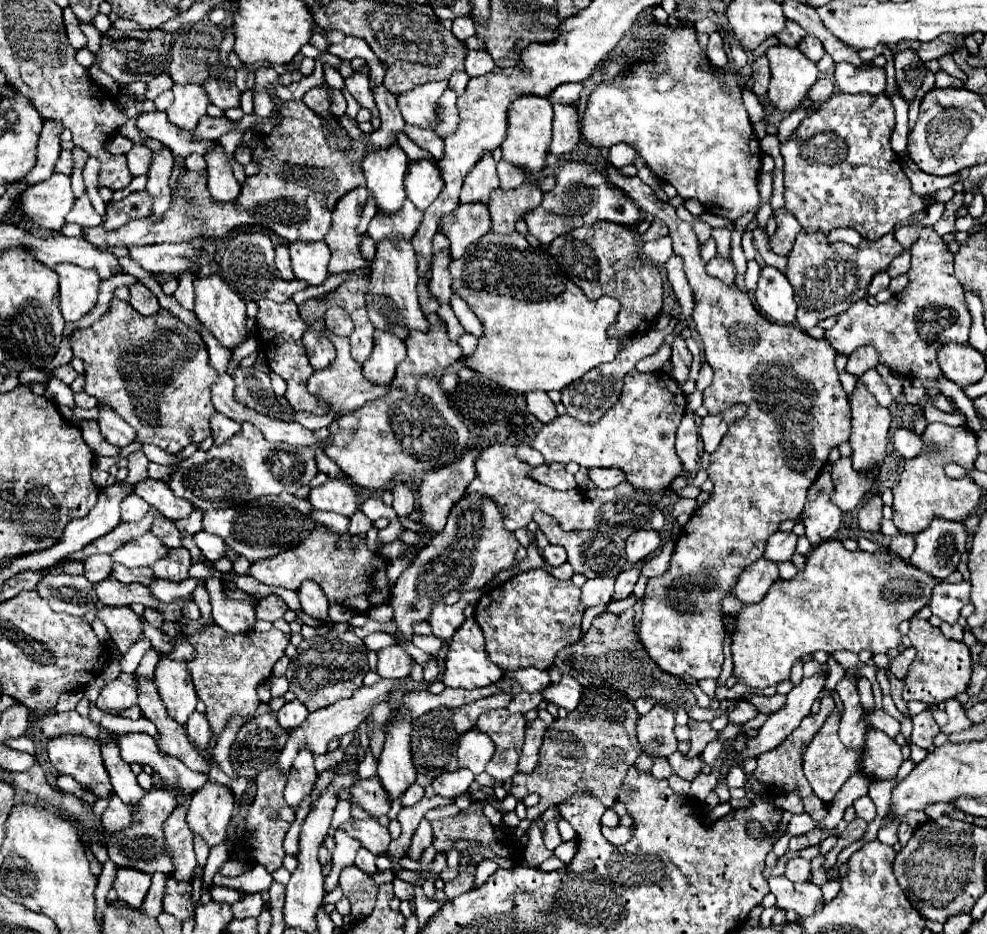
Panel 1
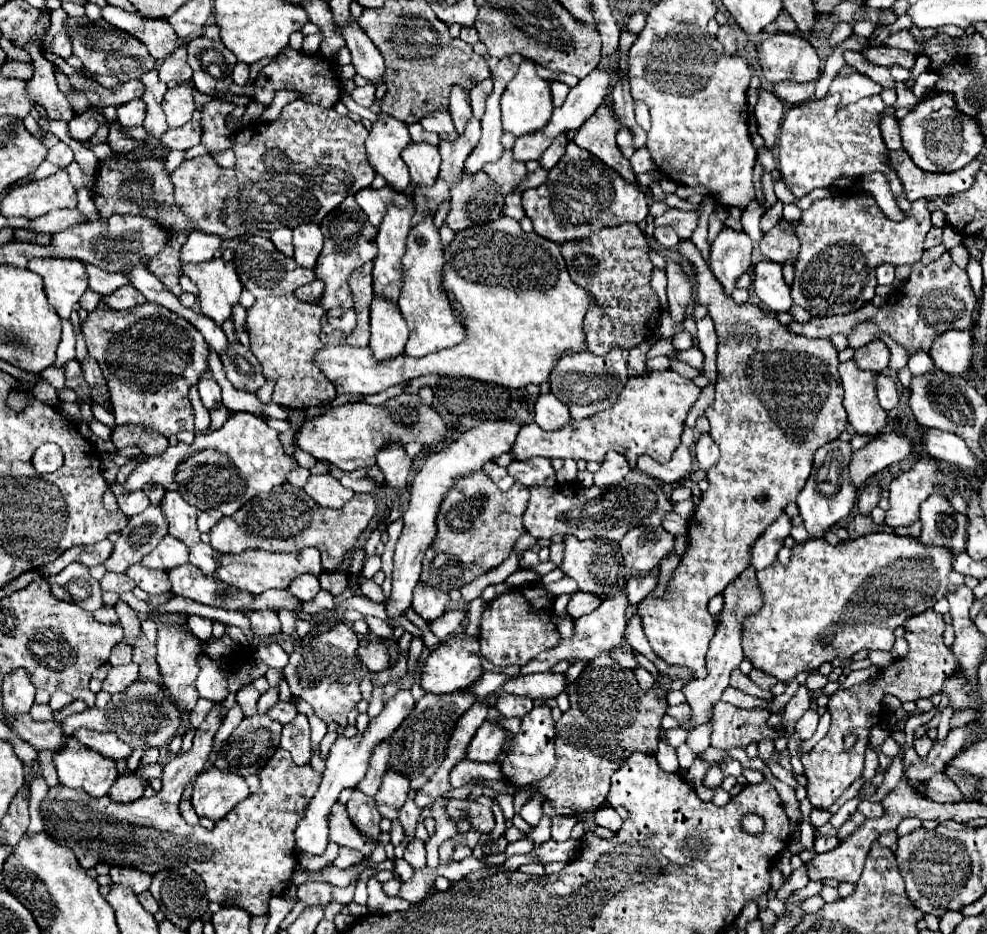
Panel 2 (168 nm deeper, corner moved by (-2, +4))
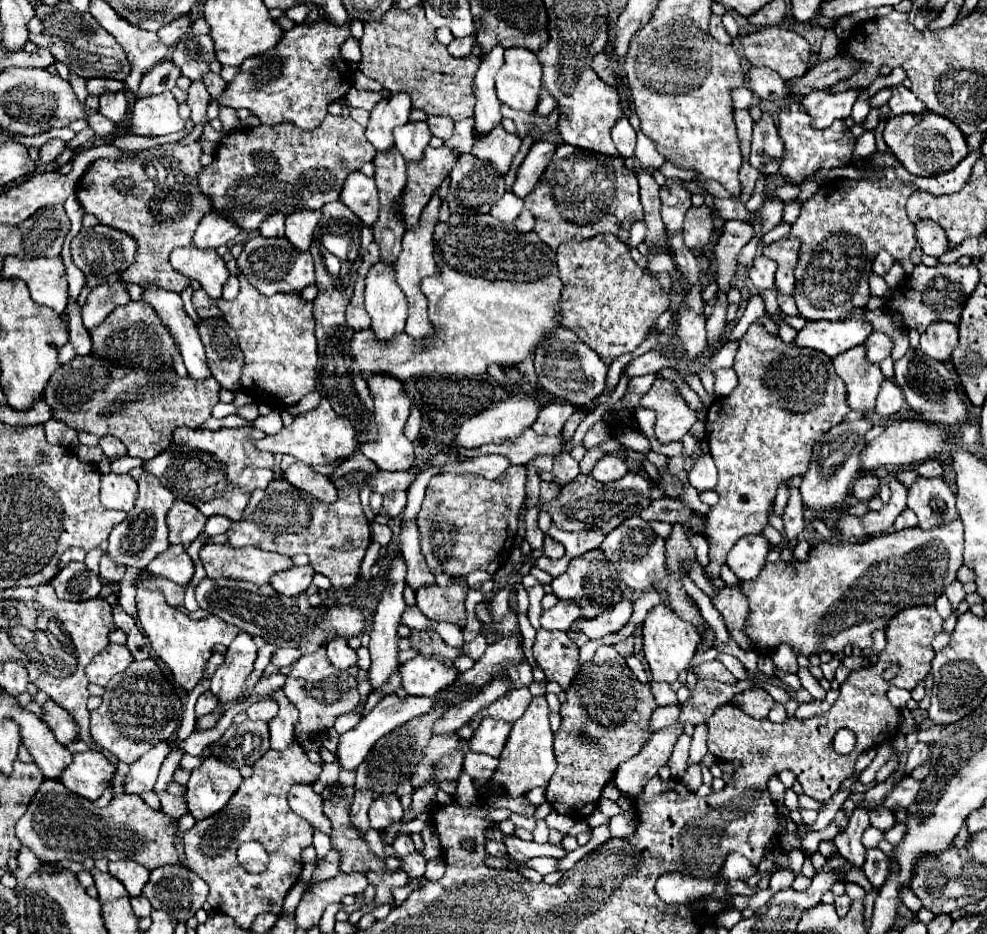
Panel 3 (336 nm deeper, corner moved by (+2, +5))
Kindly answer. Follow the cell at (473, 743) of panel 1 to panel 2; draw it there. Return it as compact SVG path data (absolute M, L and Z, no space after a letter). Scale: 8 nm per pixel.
M485 721L477 729L475 737L471 739L465 757L475 763L493 763L503 747L503 743L505 743L505 731L503 729L499 731L497 725Z

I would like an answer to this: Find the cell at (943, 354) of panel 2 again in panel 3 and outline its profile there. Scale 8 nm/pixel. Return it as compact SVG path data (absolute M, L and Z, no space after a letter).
M935 322L927 326L927 330L921 334L921 350L939 362L951 358L951 352L957 346L957 342L957 326L951 322Z

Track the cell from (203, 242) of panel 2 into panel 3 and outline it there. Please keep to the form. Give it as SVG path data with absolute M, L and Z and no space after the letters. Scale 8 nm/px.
M209 210L209 214L199 222L193 242L197 248L219 248L233 240L239 232L239 226L235 226L231 218L223 218L223 214L215 214L215 210Z

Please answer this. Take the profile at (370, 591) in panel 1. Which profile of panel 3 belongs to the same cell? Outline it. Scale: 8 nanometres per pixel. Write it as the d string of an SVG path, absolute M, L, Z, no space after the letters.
M207 544L199 552L201 564L207 572L207 578L233 578L233 580L247 580L257 586L267 584L269 578L281 570L291 568L291 560L287 556L281 556L277 552L265 552L255 546L245 546L245 548L233 548L231 544Z

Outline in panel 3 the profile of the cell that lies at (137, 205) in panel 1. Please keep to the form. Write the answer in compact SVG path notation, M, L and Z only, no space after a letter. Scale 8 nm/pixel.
M171 142L163 146L155 146L149 150L139 152L137 156L125 156L119 160L107 160L99 158L95 160L81 180L77 182L75 194L79 204L85 208L87 214L93 214L101 224L119 228L127 234L131 234L137 242L137 254L135 262L121 274L123 282L127 284L151 284L157 282L159 286L167 290L181 292L183 288L189 286L189 280L183 274L177 274L173 266L169 264L169 254L177 246L189 246L193 242L193 232L199 224L199 220L211 210L211 198L203 198L199 190L199 170L201 170L201 144L191 142L191 144L181 144L181 142Z

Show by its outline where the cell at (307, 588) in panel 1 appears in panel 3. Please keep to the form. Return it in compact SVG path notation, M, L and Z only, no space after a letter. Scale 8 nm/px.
M295 566L291 570L283 570L283 572L275 574L275 578L271 578L269 584L273 584L273 588L279 594L297 596L299 592L309 588L313 574L315 574L315 570L311 566Z

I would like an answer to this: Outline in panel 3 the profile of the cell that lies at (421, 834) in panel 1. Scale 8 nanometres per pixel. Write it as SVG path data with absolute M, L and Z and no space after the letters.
M413 852L403 858L403 870L409 878L423 878L425 874L425 858L419 852Z

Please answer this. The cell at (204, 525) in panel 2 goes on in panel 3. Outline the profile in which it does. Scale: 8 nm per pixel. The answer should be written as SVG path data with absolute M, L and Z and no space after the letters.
M211 516L205 524L205 534L207 536L217 536L217 534L225 534L231 526L231 520L229 518L223 518L223 516Z

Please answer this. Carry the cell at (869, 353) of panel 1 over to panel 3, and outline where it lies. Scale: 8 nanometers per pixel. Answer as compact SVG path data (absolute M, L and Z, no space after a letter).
M873 332L867 338L865 346L867 346L867 360L869 362L881 362L881 360L885 360L891 354L893 340L887 334L883 334L883 332Z

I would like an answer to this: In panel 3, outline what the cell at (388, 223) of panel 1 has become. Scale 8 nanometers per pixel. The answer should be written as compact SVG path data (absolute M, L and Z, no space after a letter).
M353 172L343 182L343 190L339 200L361 218L365 226L373 226L375 218L379 216L379 198L377 198L377 186L373 178L367 178L361 172Z

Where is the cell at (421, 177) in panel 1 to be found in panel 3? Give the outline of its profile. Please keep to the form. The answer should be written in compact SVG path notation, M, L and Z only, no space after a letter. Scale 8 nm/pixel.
M407 122L393 130L395 134L395 146L403 154L405 160L419 162L423 158L423 150L431 140L431 132L427 122Z

